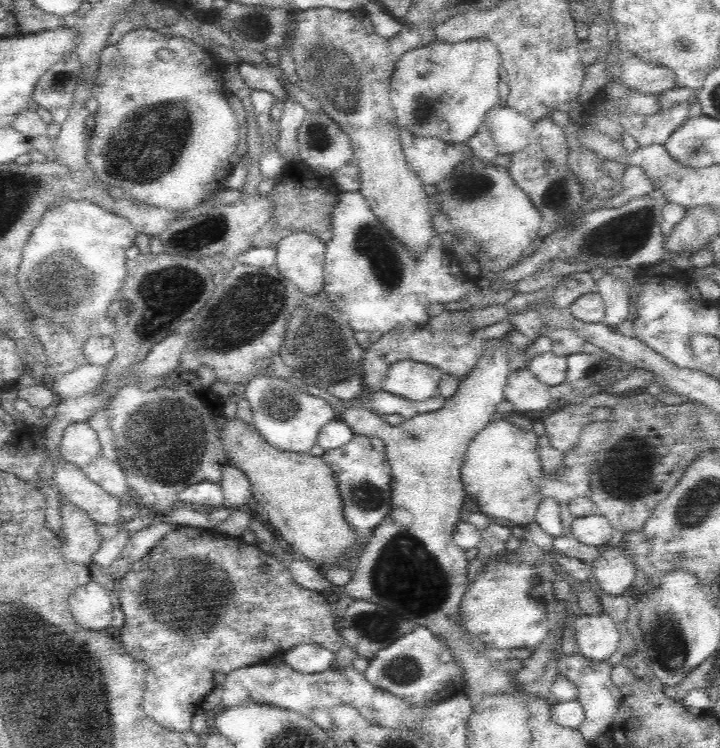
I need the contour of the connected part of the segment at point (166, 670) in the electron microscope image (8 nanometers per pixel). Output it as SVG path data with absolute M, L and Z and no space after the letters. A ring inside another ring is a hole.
M180 526L164 536L114 588L126 622L122 628L124 650L148 668L144 714L172 732L190 732L192 718L200 710L204 698L218 686L220 678L244 666L268 664L274 656L284 656L294 646L314 642L338 654L342 638L338 634L338 616L334 606L314 590L306 590L294 582L290 566L284 566L272 554L262 552L254 544L242 542L238 536L224 536L210 530Z

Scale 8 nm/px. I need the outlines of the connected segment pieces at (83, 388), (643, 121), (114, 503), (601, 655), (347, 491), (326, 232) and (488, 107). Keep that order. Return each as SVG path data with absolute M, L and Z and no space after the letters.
M96 364L78 366L72 372L54 380L52 390L60 400L62 398L78 398L78 396L86 394L88 390L96 388L98 384L102 384L108 376L108 370L110 370L110 364L108 366L96 366Z
M682 102L678 106L672 106L668 110L660 110L652 116L630 116L622 122L624 132L630 134L634 140L638 140L640 148L658 144L664 146L668 138L684 126L684 122L690 120L690 104Z
M58 462L54 484L66 498L66 502L74 502L78 508L86 510L94 524L102 526L118 526L124 522L120 518L120 506L124 504L122 498L106 494L98 484L94 484L84 468L74 464Z
M584 614L574 620L580 652L596 662L608 660L622 640L620 624L614 624L608 614Z
M356 434L348 444L336 450L328 450L322 458L328 462L328 466L332 466L336 474L344 518L348 526L354 528L354 532L358 534L358 542L366 546L372 540L374 530L384 522L384 518L392 510L392 466L386 454L376 452L370 446L370 438L360 434Z
M304 162L286 164L280 176L280 182L270 192L270 200L274 202L272 218L254 234L254 248L276 248L286 236L296 232L308 232L318 236L324 244L332 240L332 214L334 206L340 200L340 190L334 186L330 176L318 174L310 170Z
M488 40L476 42L432 42L406 52L390 80L390 100L400 130L416 136L442 138L448 144L468 142L480 126L500 108L498 82L502 80L502 60L498 46Z

